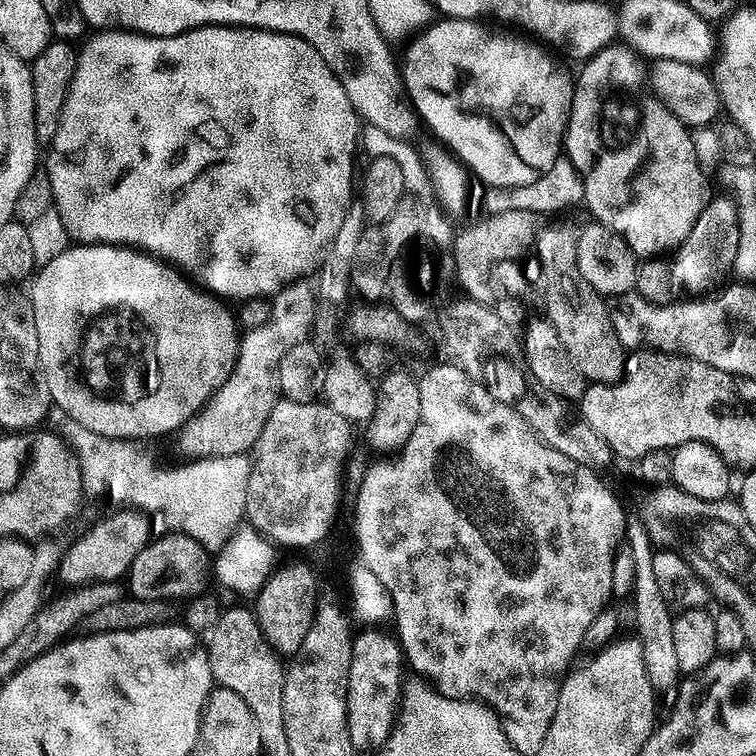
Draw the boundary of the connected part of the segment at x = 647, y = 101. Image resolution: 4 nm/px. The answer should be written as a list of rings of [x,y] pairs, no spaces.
[[[609,46],[596,53],[574,80],[572,109],[564,133],[563,151],[584,177],[583,203],[595,219],[623,236],[640,258],[660,258],[691,237],[710,201],[709,181],[694,156],[691,131],[671,110],[646,90],[641,57],[627,46]]]

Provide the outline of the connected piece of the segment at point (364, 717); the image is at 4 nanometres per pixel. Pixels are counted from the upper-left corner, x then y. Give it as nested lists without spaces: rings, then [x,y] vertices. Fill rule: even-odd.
[[[364,630],[364,633],[353,635],[352,661],[348,675],[348,689],[346,690],[346,722],[353,749],[357,753],[372,752],[383,749],[386,738],[396,720],[398,701],[402,691],[402,677],[406,672],[406,661],[401,653],[400,645],[395,635],[388,636],[384,630]]]

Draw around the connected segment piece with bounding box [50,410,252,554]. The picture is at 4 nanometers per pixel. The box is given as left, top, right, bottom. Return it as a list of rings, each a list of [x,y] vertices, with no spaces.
[[[53,411],[50,416],[50,424],[75,457],[76,465],[80,467],[80,483],[85,493],[102,492],[112,488],[114,495],[120,498],[125,497],[132,503],[129,505],[135,506],[145,513],[165,512],[176,523],[173,525],[179,531],[194,538],[212,554],[219,552],[221,546],[232,536],[237,525],[245,519],[244,507],[248,501],[248,479],[252,469],[247,455],[210,456],[202,460],[184,462],[181,468],[164,469],[159,468],[154,461],[147,460],[136,449],[139,447],[133,441],[112,440],[109,436],[94,434],[94,430],[86,430],[86,426],[82,426],[82,422],[74,422],[74,418],[70,418],[65,412]]]

